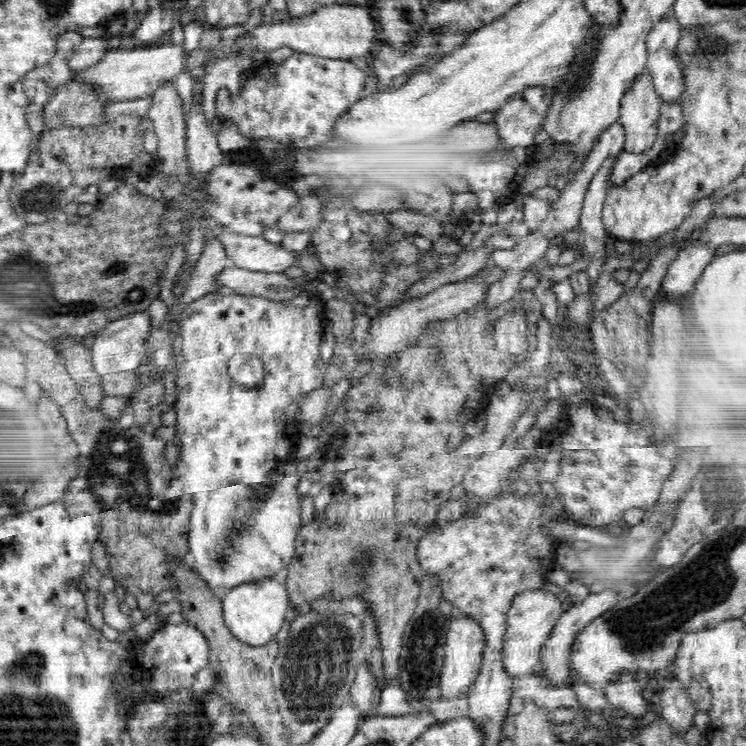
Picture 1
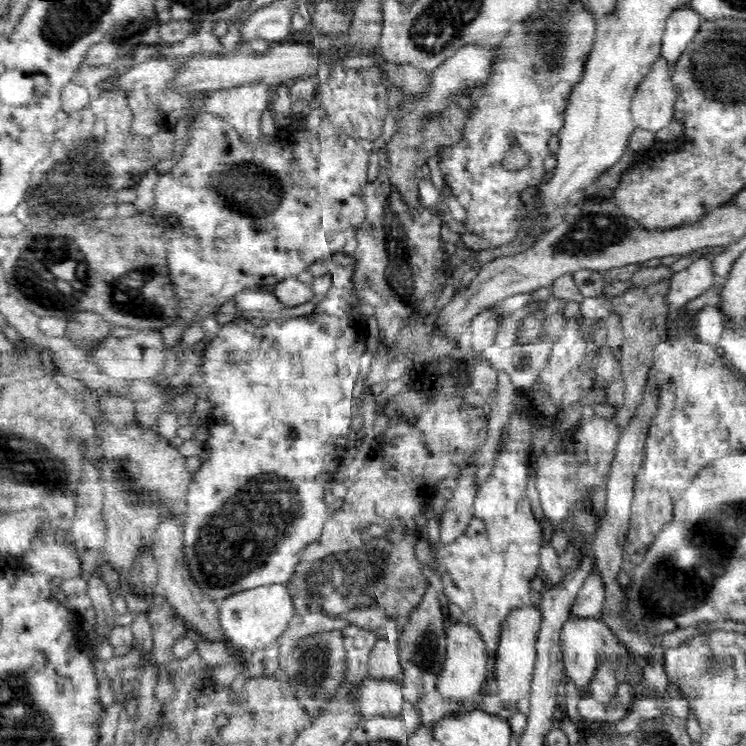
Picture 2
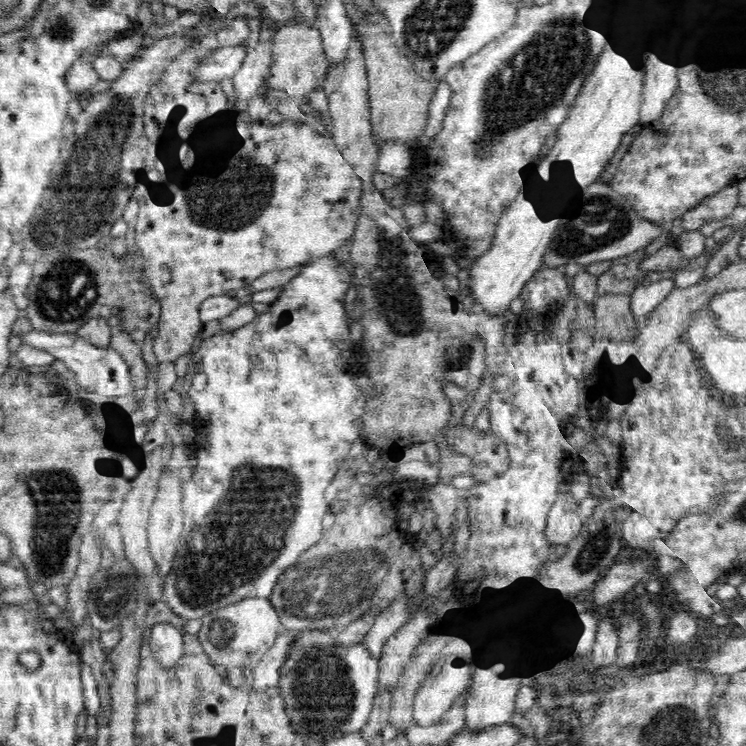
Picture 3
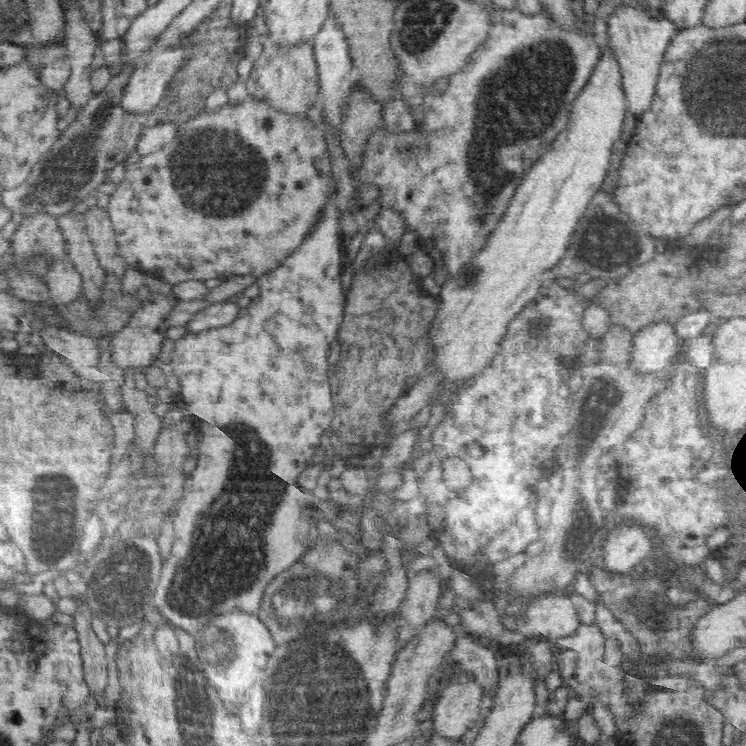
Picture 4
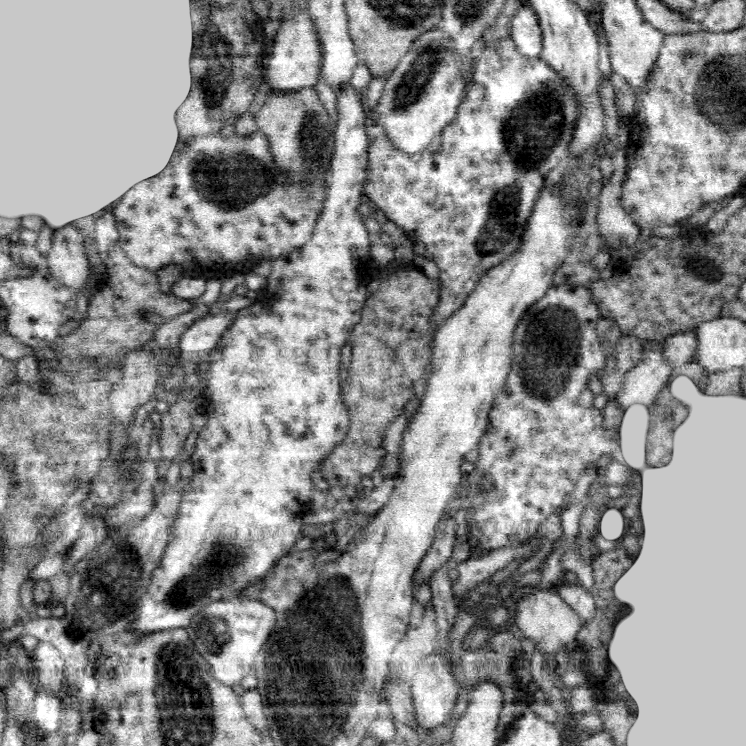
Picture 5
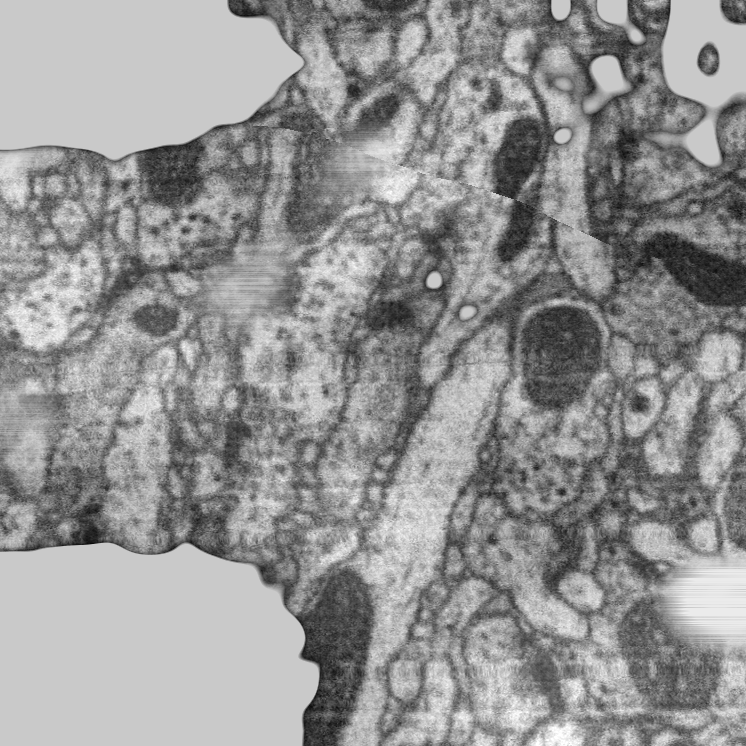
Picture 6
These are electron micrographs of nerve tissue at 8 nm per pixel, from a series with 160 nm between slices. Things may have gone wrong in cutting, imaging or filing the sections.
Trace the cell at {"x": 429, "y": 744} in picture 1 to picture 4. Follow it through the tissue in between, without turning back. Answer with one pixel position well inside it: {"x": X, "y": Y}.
{"x": 544, "y": 740}

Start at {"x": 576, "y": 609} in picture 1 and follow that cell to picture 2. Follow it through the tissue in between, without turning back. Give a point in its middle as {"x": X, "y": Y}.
{"x": 589, "y": 604}

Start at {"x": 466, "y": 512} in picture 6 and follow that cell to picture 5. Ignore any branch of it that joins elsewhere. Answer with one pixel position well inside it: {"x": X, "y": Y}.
{"x": 441, "y": 550}

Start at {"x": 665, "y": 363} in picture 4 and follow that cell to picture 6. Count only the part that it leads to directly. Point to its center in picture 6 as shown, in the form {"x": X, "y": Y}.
{"x": 645, "y": 403}

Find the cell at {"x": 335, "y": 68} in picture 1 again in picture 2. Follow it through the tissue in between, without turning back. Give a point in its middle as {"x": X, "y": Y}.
{"x": 357, "y": 102}

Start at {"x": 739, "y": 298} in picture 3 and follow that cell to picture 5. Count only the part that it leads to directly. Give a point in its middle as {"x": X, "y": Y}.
{"x": 723, "y": 343}

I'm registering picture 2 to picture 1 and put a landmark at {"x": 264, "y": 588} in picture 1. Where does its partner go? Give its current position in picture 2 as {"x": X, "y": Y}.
{"x": 269, "y": 585}

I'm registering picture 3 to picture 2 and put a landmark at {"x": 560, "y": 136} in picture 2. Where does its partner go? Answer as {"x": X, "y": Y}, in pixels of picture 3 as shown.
{"x": 565, "y": 127}

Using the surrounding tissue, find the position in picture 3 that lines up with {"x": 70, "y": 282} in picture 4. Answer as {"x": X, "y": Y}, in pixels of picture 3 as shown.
{"x": 100, "y": 318}

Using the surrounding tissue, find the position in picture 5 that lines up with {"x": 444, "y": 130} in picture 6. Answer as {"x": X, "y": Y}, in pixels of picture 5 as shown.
{"x": 455, "y": 133}

